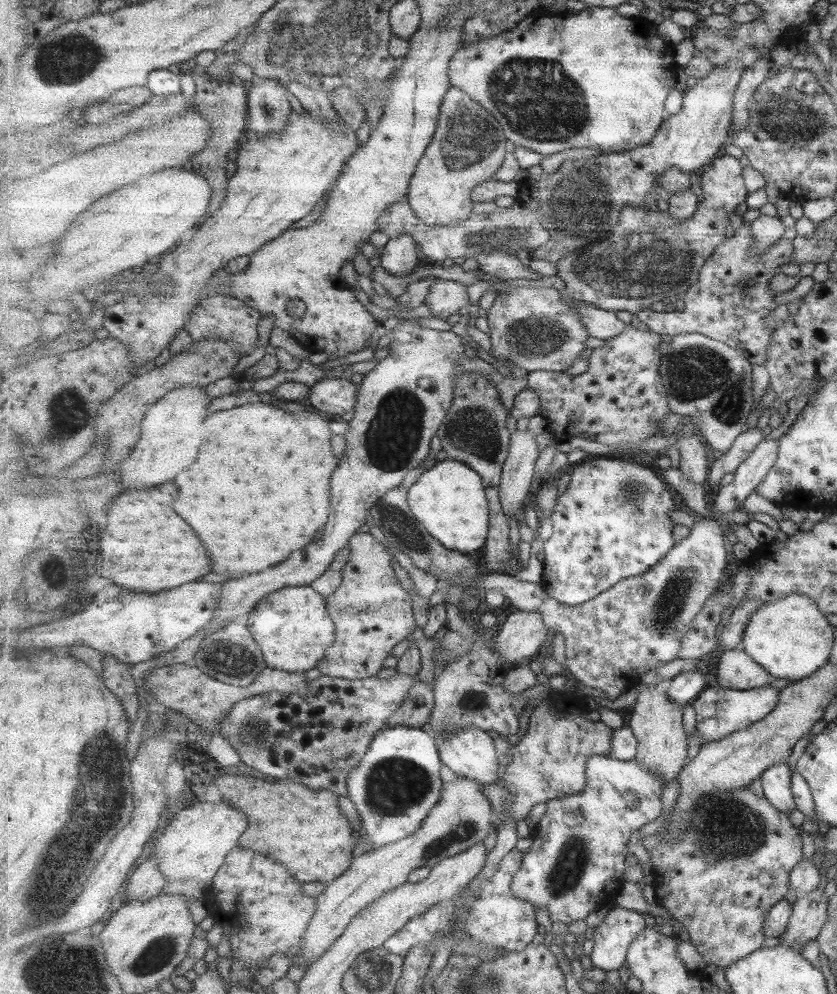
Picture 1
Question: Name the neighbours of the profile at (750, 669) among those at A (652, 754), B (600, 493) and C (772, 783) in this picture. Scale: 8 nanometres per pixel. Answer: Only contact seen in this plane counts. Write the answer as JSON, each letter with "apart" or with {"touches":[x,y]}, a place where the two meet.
{"A":"apart","B":"apart","C":"apart"}

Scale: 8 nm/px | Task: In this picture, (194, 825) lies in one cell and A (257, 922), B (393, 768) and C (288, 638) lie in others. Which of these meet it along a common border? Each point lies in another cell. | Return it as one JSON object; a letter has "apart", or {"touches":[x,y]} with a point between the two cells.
{"A":{"touches":[221,866]},"B":"apart","C":"apart"}

